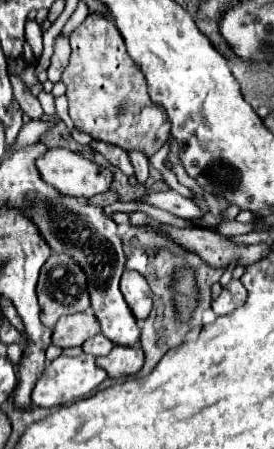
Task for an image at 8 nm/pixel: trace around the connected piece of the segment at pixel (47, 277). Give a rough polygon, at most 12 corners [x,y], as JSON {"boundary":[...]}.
{"boundary":[[67,255],[41,267],[41,323],[91,307],[85,271]]}

